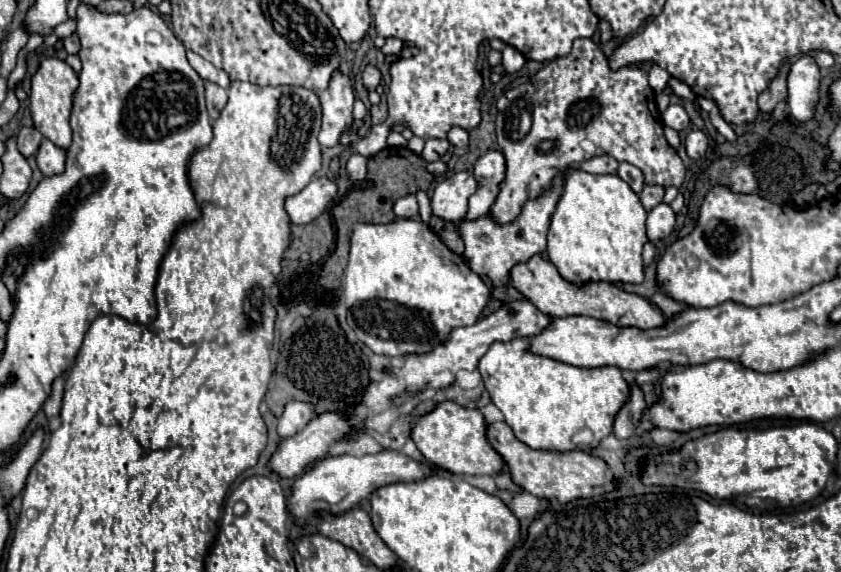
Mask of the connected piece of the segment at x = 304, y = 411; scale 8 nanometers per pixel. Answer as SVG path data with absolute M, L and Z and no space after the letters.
M289 402L285 406L283 416L279 418L279 426L277 432L281 438L293 436L297 432L301 432L309 420L313 418L313 404L301 404L301 402Z

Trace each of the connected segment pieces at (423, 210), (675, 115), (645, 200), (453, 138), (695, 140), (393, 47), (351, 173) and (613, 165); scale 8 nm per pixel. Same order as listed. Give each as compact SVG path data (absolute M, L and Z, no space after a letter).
M421 190L416 193L416 198L419 205L419 216L423 222L428 224L432 216L430 199L427 193Z
M669 104L669 108L663 112L663 124L679 132L679 130L685 130L691 124L691 120L681 104Z
M647 184L641 192L641 204L643 208L649 212L651 208L655 208L659 202L663 202L663 194L665 194L665 188L663 186L657 186L657 184Z
M451 128L451 130L447 132L447 140L449 140L453 146L467 146L469 134L467 134L465 130L461 130L461 128Z
M693 128L689 134L687 134L687 140L685 140L685 150L687 150L687 156L697 160L705 154L707 150L707 136L699 130L699 128Z
M387 38L385 46L381 48L381 52L383 52L385 56L389 56L389 54L399 56L399 54L401 54L401 50L403 50L403 42L401 42L399 38Z
M353 154L347 160L347 178L351 182L365 182L367 180L367 158L361 154Z
M601 154L601 156L593 156L591 160L587 160L583 164L573 166L573 168L581 168L591 174L615 174L619 168L619 162L613 160L613 156L609 156L609 154Z

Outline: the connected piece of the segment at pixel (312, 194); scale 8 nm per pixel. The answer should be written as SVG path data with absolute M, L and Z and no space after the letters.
M313 178L299 194L289 196L285 200L285 210L291 218L291 224L309 224L315 220L327 204L337 196L339 186L329 178Z

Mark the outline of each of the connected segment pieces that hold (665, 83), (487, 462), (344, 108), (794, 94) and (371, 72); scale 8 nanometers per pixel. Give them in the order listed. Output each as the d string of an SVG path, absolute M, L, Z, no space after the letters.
M651 66L651 72L649 72L649 86L655 94L671 94L671 86L669 86L669 80L671 80L671 74L659 66Z
M443 402L435 410L423 414L417 418L417 424L411 428L411 440L419 448L425 460L429 460L433 466L447 470L451 474L489 474L497 476L503 468L501 456L491 448L485 436L485 418L479 410L463 408L455 402Z
M337 70L329 80L329 88L321 90L317 96L321 100L323 110L319 144L333 148L339 144L341 134L353 124L353 102L355 102L353 82L347 74Z
M803 54L799 56L789 70L787 76L787 88L789 88L789 108L793 118L797 120L809 120L813 114L813 104L817 100L817 90L819 90L819 66L815 64L813 56Z
M367 64L365 70L363 70L363 82L365 82L367 90L377 88L379 82L381 82L381 70L375 64Z

